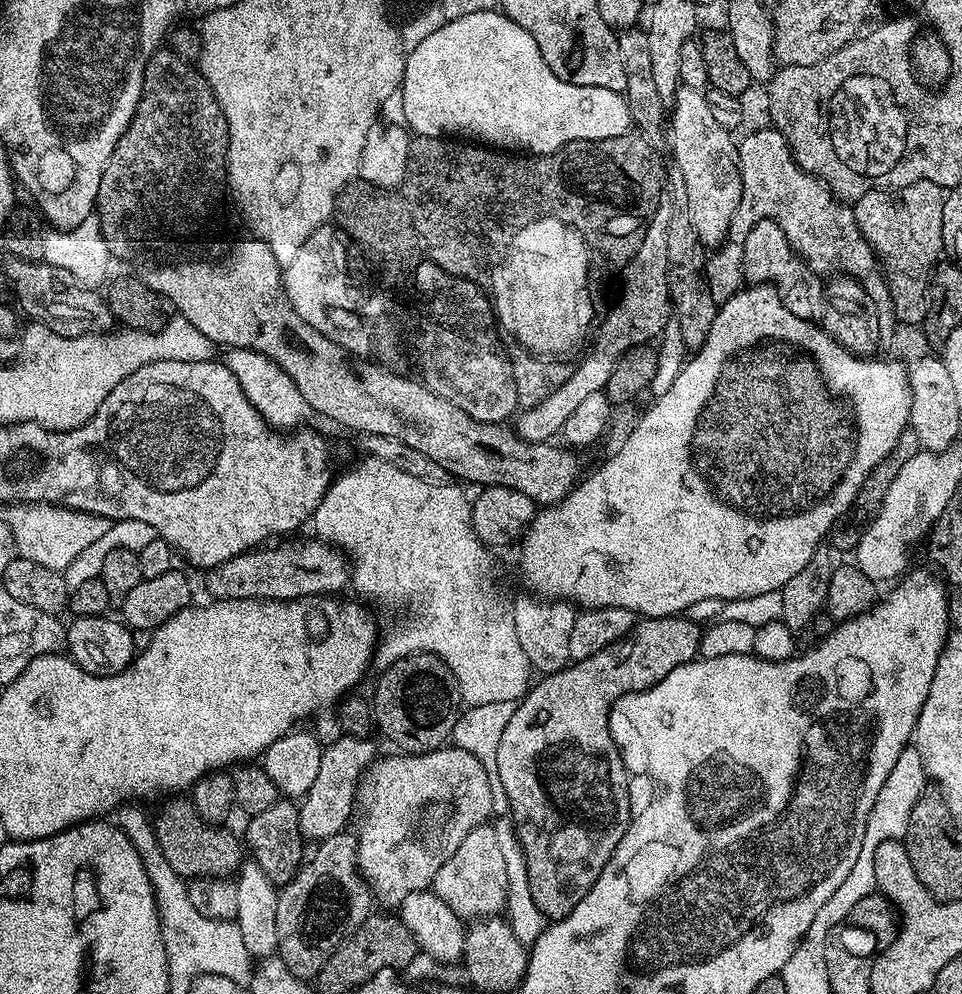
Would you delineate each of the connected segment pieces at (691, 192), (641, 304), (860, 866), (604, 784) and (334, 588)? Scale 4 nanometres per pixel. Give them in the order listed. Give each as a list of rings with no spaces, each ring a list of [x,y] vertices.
[[[681,86],[676,89],[676,99],[670,104],[670,128],[671,124],[672,156],[676,159],[673,160],[674,167],[682,170],[688,199],[686,211],[694,222],[700,243],[720,246],[729,239],[730,222],[742,198],[737,141],[732,141],[733,133],[723,128],[714,114],[710,114],[707,95],[699,88]]]
[[[664,235],[645,236],[642,246],[624,268],[622,279],[624,279],[624,289],[621,290],[616,305],[609,310],[608,317],[604,316],[599,321],[590,347],[583,353],[579,363],[573,367],[570,378],[566,378],[561,388],[550,393],[544,401],[538,402],[532,408],[523,409],[515,417],[517,420],[514,432],[521,440],[528,440],[532,444],[542,444],[559,437],[564,431],[566,418],[570,418],[570,414],[578,410],[579,404],[584,399],[590,398],[590,394],[603,392],[619,360],[631,348],[638,348],[652,342],[648,340],[655,341],[670,323],[673,311],[672,300],[668,294],[668,262]]]
[[[915,746],[904,748],[902,754],[898,756],[898,762],[894,762],[894,770],[890,770],[890,778],[886,778],[886,786],[882,786],[872,813],[868,816],[866,834],[862,838],[862,850],[858,853],[858,862],[854,862],[854,870],[846,874],[842,886],[838,886],[838,890],[834,890],[834,894],[826,898],[818,914],[814,914],[814,922],[810,922],[810,930],[806,930],[804,938],[816,938],[816,946],[827,946],[831,937],[828,935],[831,934],[832,928],[847,921],[850,910],[854,910],[854,902],[859,902],[871,892],[877,891],[874,878],[874,852],[884,840],[903,840],[910,822],[910,810],[914,802],[918,802],[928,783],[928,775],[924,773],[922,766],[922,754],[918,754]]]
[[[684,614],[641,619],[628,635],[623,636],[616,644],[606,646],[606,650],[598,650],[598,654],[594,654],[590,658],[569,663],[568,667],[561,670],[561,672],[549,672],[541,675],[529,687],[524,699],[517,703],[514,718],[510,718],[510,723],[506,725],[506,731],[502,734],[502,742],[498,742],[496,769],[498,770],[498,778],[502,778],[504,796],[508,799],[508,812],[516,825],[517,838],[520,839],[521,846],[524,848],[530,893],[533,894],[538,910],[549,921],[561,920],[566,914],[570,914],[570,910],[574,910],[574,906],[578,906],[578,902],[582,902],[582,898],[586,898],[590,886],[594,886],[598,874],[602,874],[606,862],[610,862],[618,842],[622,842],[622,838],[632,822],[630,798],[628,797],[629,774],[624,769],[624,759],[620,757],[620,749],[615,744],[611,742],[596,744],[596,728],[600,728],[600,730],[607,729],[608,715],[613,706],[616,705],[616,700],[633,692],[645,692],[658,682],[662,682],[666,678],[666,674],[670,674],[670,670],[674,670],[680,664],[688,664],[691,660],[697,659],[700,651],[701,635],[701,625],[696,624],[693,619]]]
[[[319,539],[304,540],[289,548],[268,548],[244,552],[211,569],[208,576],[209,597],[216,600],[301,600],[307,596],[340,594],[350,584],[350,564],[339,548]]]

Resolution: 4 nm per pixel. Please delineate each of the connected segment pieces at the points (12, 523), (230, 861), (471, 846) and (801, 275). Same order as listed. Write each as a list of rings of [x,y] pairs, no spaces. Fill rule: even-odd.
[[[13,504],[3,514],[16,543],[16,551],[23,559],[38,562],[50,570],[63,573],[86,546],[98,542],[102,534],[112,529],[113,521],[94,515],[93,512],[76,512],[58,504]]]
[[[172,798],[169,804],[164,804],[160,808],[160,813],[155,813],[154,823],[156,826],[156,837],[158,838],[158,846],[162,846],[162,854],[166,854],[166,862],[170,862],[171,868],[176,871],[179,876],[185,878],[199,878],[202,876],[222,876],[231,877],[233,874],[239,873],[242,859],[245,857],[246,848],[242,843],[241,837],[236,836],[224,826],[208,824],[196,812],[196,805],[184,798]]]
[[[481,826],[470,830],[462,846],[454,850],[454,858],[450,858],[450,862],[446,862],[442,870],[434,874],[430,888],[463,920],[497,917],[507,902],[507,876],[506,861],[502,858],[494,828]]]
[[[773,220],[755,224],[742,238],[744,248],[744,279],[752,286],[771,286],[780,293],[781,300],[798,318],[820,322],[826,311],[826,284],[821,273],[810,266],[790,246],[782,226]]]

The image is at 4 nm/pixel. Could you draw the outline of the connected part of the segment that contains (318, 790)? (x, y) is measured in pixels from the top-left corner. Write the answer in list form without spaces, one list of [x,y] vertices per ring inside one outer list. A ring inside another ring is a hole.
[[[341,735],[332,745],[320,753],[318,778],[314,786],[298,804],[300,809],[300,833],[305,841],[319,842],[334,834],[345,831],[354,816],[354,807],[358,802],[360,779],[364,777],[371,764],[377,759],[376,744],[372,738]],[[352,816],[352,817],[351,817]],[[348,819],[349,824],[348,824]]]

